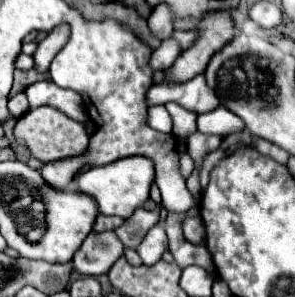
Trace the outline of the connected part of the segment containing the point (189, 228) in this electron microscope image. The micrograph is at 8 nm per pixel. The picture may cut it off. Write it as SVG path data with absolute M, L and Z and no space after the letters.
M191 217L185 219L183 223L183 233L191 243L199 243L203 245L203 221L199 217Z

